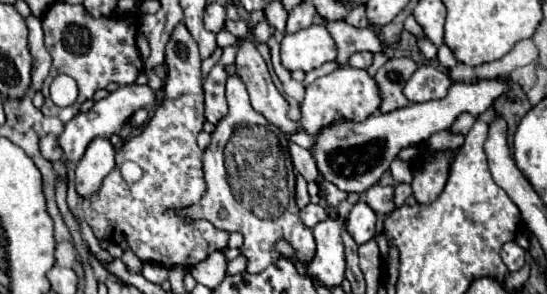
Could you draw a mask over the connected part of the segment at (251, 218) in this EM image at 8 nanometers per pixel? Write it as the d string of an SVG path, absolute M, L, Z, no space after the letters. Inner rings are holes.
M239 76L227 78L227 102L229 114L225 120L221 120L221 124L215 126L215 132L211 134L211 146L203 154L207 192L201 198L201 206L205 210L205 218L215 228L243 234L245 242L241 246L241 254L247 256L247 272L261 272L281 256L275 250L275 242L281 236L295 246L297 258L307 264L315 256L315 240L311 230L297 216L299 208L295 204L293 192L295 172L289 160L289 152L283 140L271 130L273 126L251 108L249 94ZM235 136L245 142L231 142ZM225 152L237 152L239 156L241 152L249 152L249 160L245 160L249 162L249 174L241 182L235 180L235 184L231 184L231 174L227 168L229 160L225 160Z

